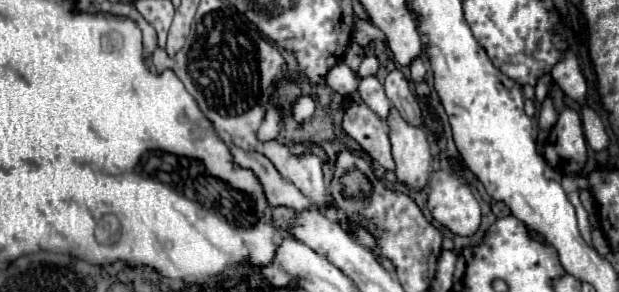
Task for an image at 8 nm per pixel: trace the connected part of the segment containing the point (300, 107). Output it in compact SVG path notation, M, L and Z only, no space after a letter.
M302 94L298 96L294 102L292 102L292 108L290 108L290 116L298 122L302 120L308 120L312 114L314 114L314 108L316 108L316 102L310 94Z

